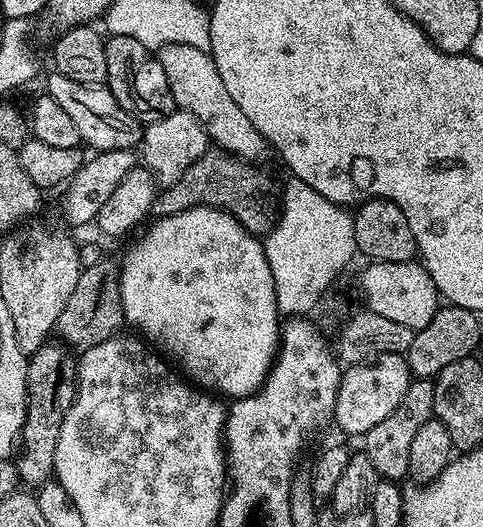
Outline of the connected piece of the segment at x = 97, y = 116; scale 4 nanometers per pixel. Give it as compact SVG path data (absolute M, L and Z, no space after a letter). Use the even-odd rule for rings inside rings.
M52 73L48 79L46 93L62 105L62 109L74 121L78 128L81 140L92 146L93 152L98 151L130 151L139 148L142 143L142 124L135 119L118 101L112 96L111 91L104 85L93 85L91 83L79 83L70 81L70 77L59 73Z

